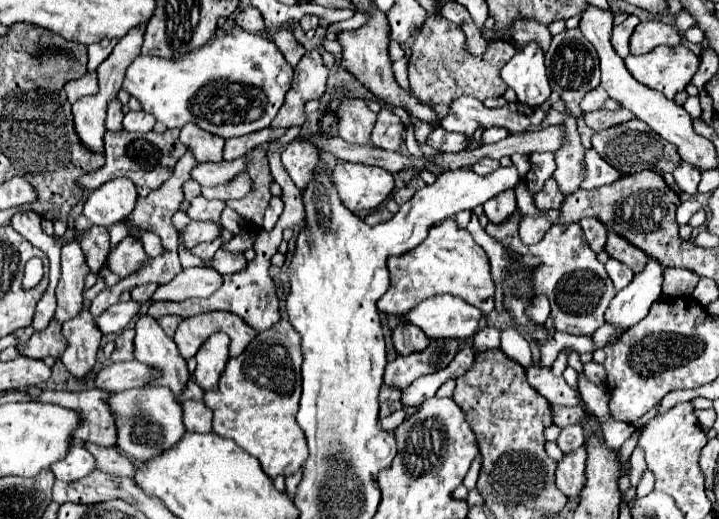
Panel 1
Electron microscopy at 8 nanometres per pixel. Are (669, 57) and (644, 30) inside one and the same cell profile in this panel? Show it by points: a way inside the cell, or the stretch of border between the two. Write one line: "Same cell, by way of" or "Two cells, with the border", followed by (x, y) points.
Two cells, with the border (630, 54), (647, 54), (648, 52), (654, 50), (654, 48), (657, 48), (661, 45), (670, 45), (673, 47), (681, 45)

